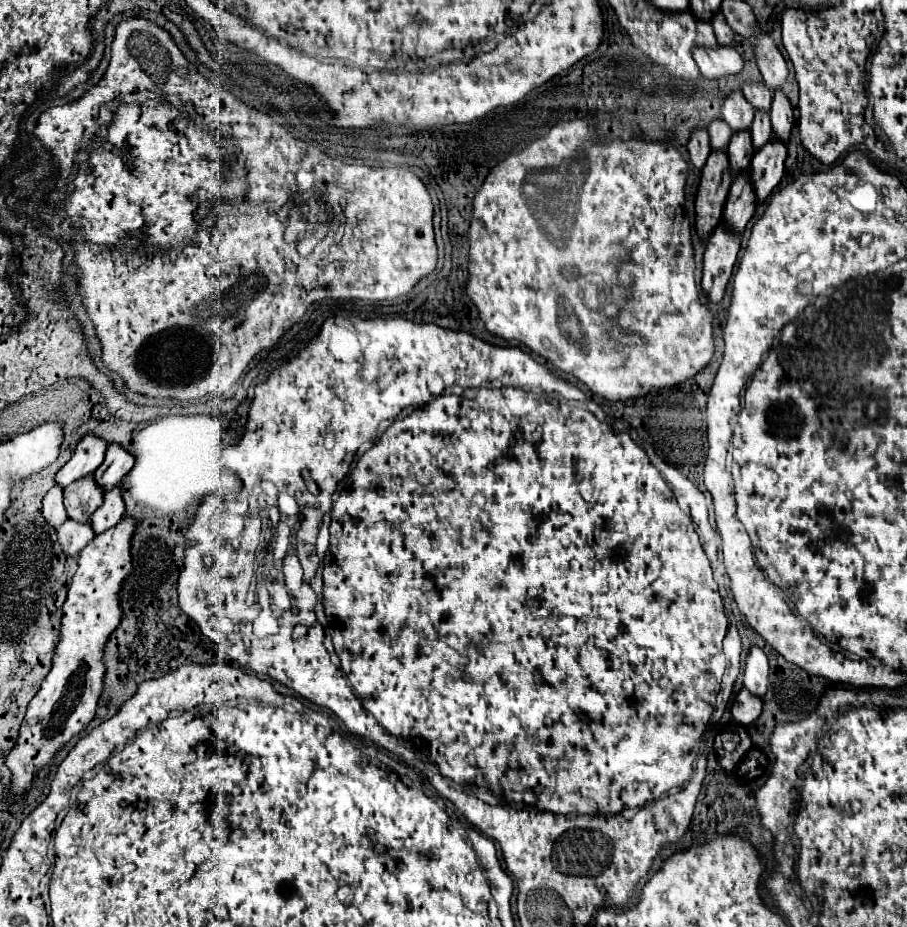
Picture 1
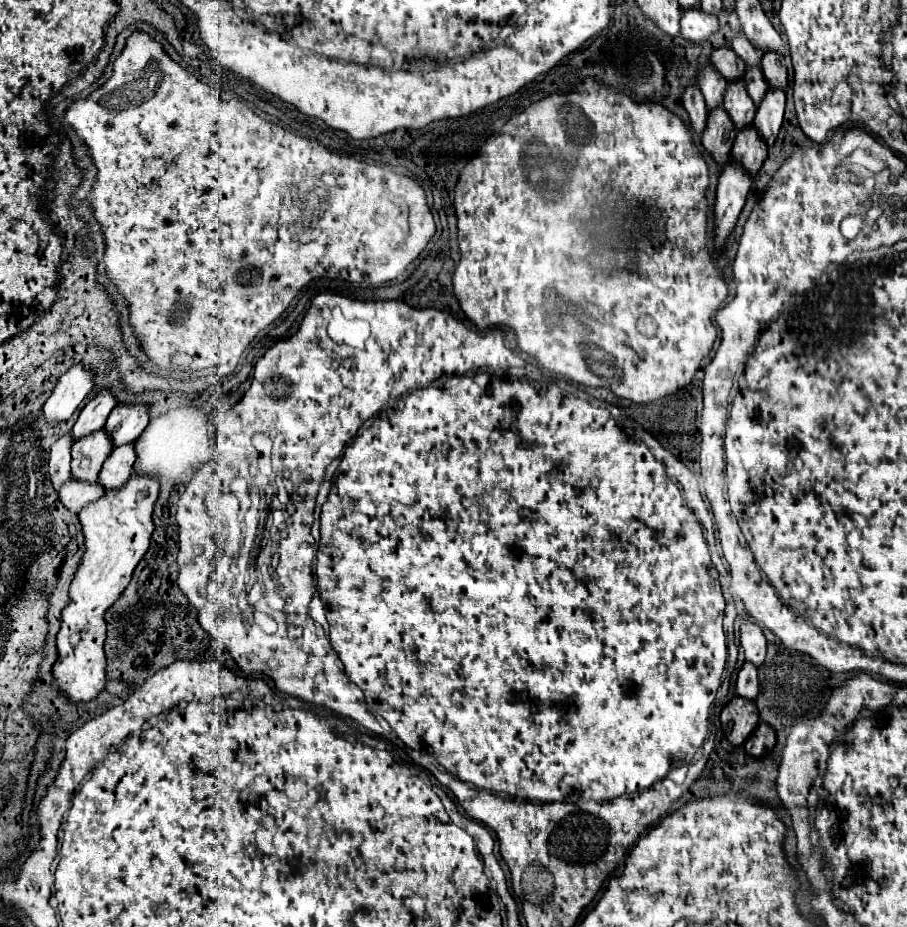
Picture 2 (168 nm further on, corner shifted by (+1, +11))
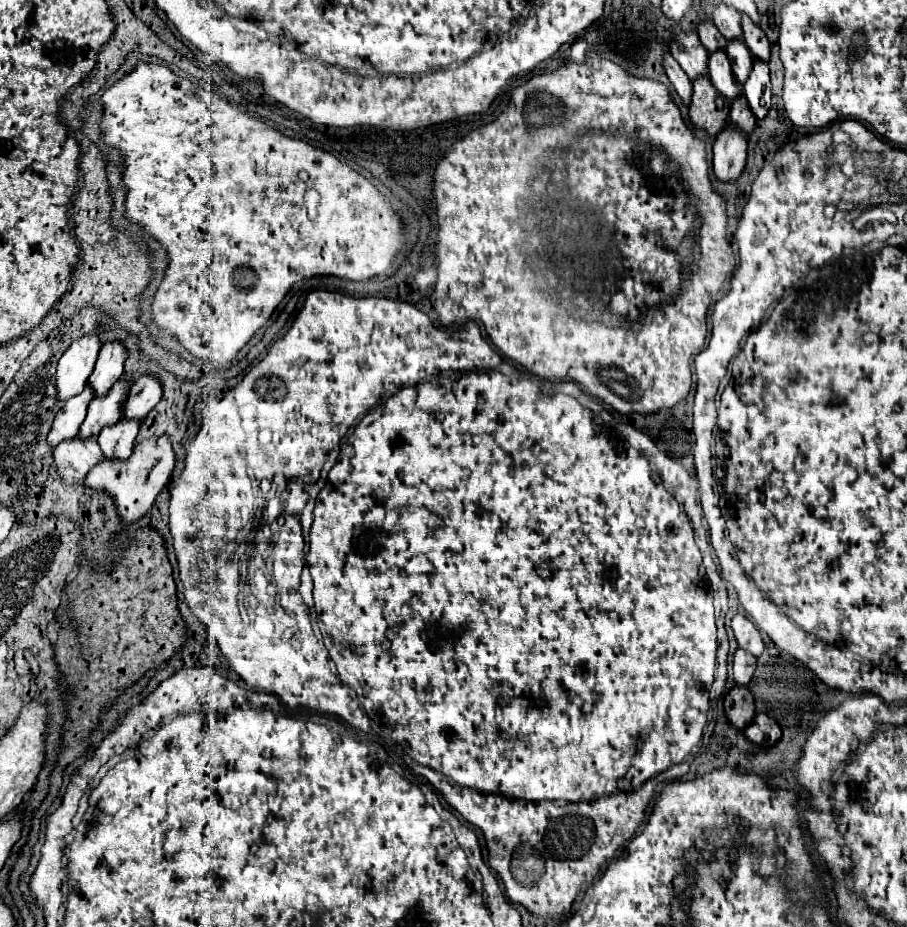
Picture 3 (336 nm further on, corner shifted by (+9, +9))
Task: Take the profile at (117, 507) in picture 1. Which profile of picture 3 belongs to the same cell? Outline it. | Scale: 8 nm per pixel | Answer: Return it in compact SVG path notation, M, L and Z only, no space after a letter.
M120 418L120 422L106 426L100 436L98 444L106 458L128 458L132 454L134 440L140 432L142 420L140 418Z

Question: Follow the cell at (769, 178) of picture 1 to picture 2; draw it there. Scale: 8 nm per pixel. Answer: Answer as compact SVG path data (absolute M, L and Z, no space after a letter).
M770 90L768 96L762 100L762 104L756 110L754 128L760 132L760 138L766 142L768 148L774 146L778 132L782 128L784 120L784 108L786 108L786 96L780 90Z

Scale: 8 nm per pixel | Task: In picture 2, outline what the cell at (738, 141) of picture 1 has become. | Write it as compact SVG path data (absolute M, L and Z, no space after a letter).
M734 82L728 86L726 96L724 96L724 110L736 124L736 130L752 126L752 120L756 116L756 106L746 94L746 88L742 82Z

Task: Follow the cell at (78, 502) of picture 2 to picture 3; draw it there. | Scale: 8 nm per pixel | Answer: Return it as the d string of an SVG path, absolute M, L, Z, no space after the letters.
M76 434L74 438L68 438L60 444L60 448L54 450L54 460L60 470L60 478L70 484L82 482L86 474L92 470L92 466L98 464L100 456L102 454L96 436L80 438Z

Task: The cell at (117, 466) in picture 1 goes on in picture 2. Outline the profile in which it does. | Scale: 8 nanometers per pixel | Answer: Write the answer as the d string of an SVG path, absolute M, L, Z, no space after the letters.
M118 404L106 422L106 430L114 442L114 448L120 444L132 444L148 426L148 408L144 406L124 406Z

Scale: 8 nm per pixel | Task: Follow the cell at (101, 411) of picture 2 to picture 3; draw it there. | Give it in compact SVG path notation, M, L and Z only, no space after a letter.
M120 340L102 344L98 360L96 360L96 368L94 368L92 376L88 378L88 384L92 386L96 396L106 394L112 388L112 384L120 378L120 374L124 374L126 358L128 358L126 346Z

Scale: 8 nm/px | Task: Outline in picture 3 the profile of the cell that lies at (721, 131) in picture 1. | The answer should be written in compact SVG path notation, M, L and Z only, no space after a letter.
M696 30L676 34L676 38L670 42L670 54L678 60L690 80L696 80L708 72L708 50L704 50Z

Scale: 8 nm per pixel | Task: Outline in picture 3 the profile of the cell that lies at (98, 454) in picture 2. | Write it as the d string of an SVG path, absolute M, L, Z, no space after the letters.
M122 376L112 386L112 390L108 390L108 394L92 398L86 420L80 426L80 436L88 438L92 434L98 434L104 426L118 422L124 412L124 398L128 398L128 390L128 380Z

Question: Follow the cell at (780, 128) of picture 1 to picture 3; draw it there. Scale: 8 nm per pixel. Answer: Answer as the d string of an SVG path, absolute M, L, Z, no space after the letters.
M742 14L742 30L744 30L744 42L750 48L752 56L768 62L770 60L768 38L766 38L766 34L746 14Z

